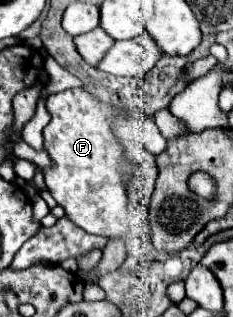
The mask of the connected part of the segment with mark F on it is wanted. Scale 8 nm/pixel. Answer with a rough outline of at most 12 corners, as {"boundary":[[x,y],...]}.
{"boundary":[[50,94],[50,194],[86,232],[124,238],[112,108]]}

